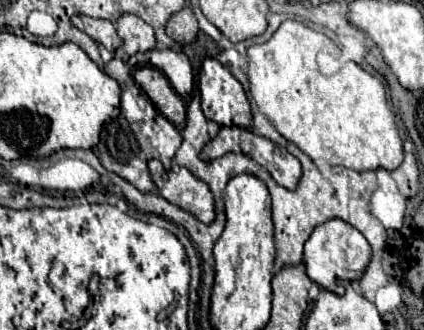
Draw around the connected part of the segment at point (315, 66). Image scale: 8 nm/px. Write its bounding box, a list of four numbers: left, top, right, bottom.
[247,20,403,170]

